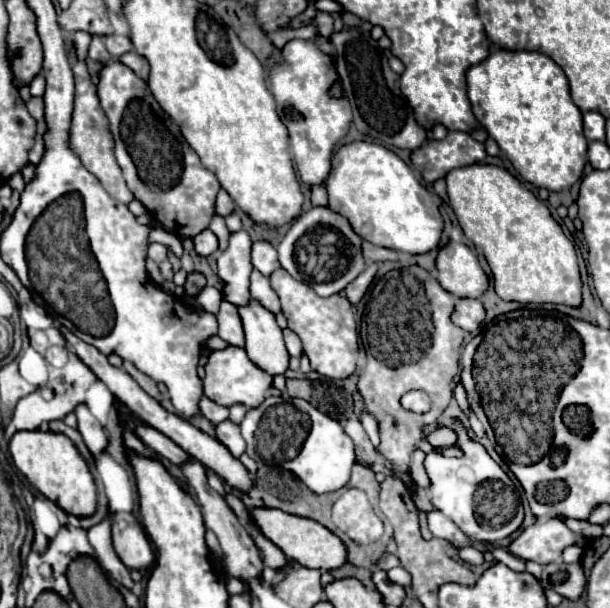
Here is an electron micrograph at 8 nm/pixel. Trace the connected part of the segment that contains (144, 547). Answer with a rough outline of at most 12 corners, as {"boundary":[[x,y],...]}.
{"boundary":[[112,513],[112,541],[128,569],[154,549],[132,513]]}

